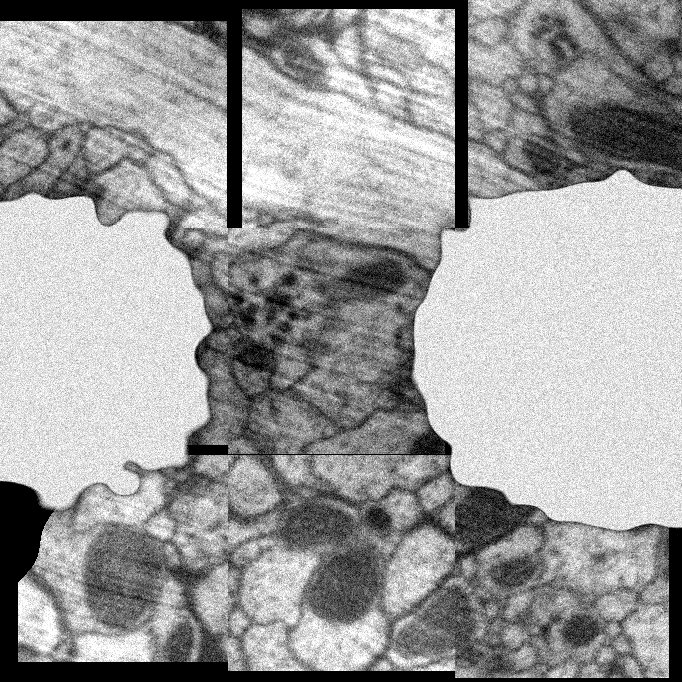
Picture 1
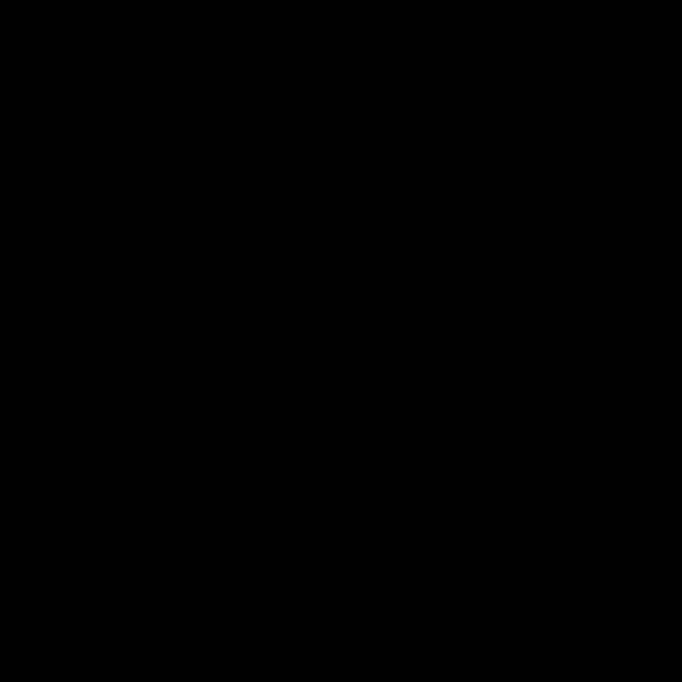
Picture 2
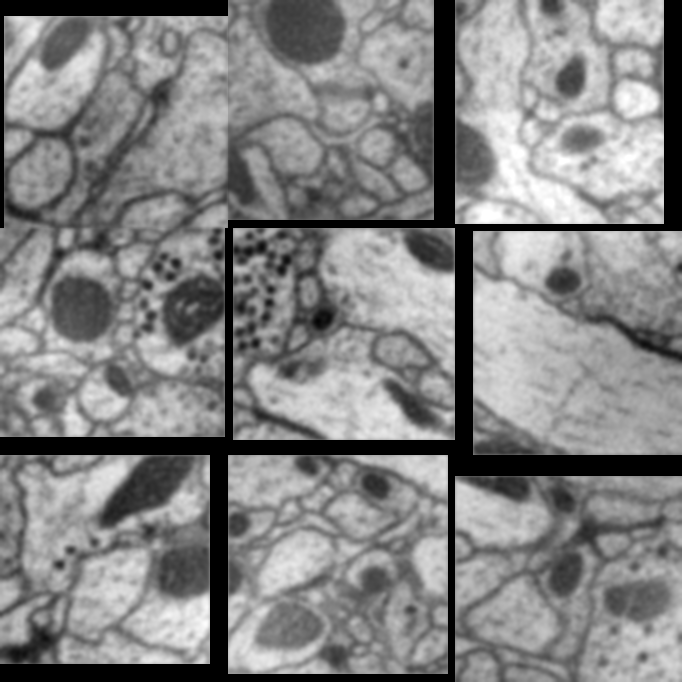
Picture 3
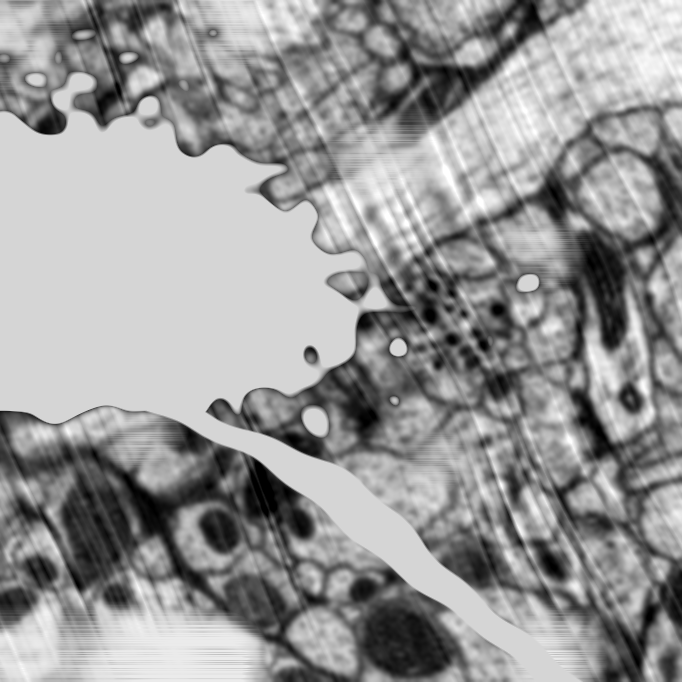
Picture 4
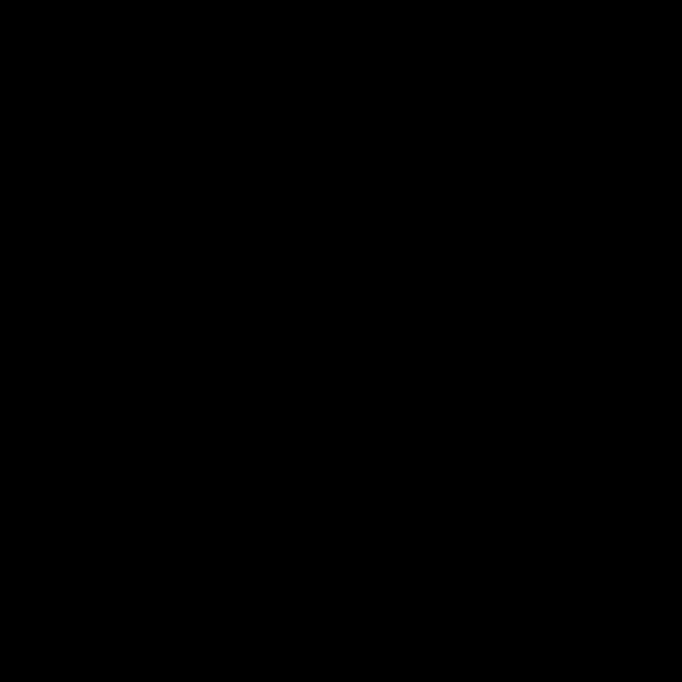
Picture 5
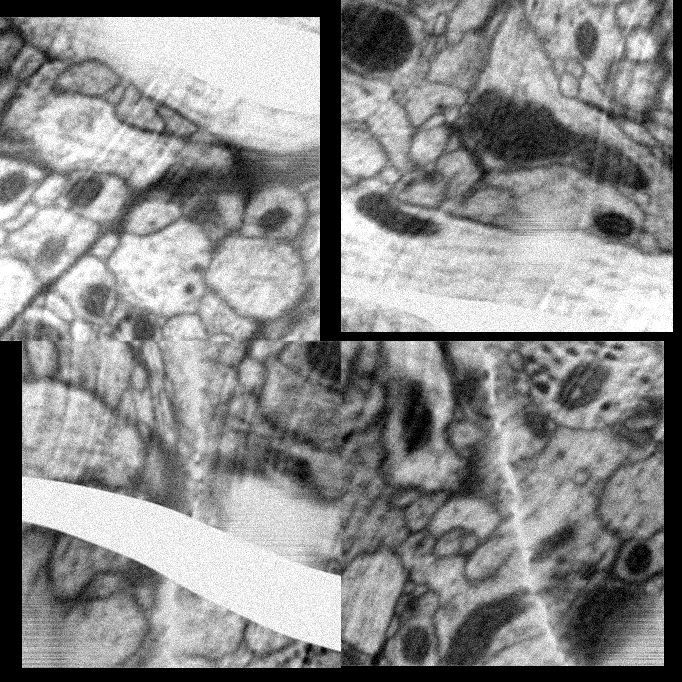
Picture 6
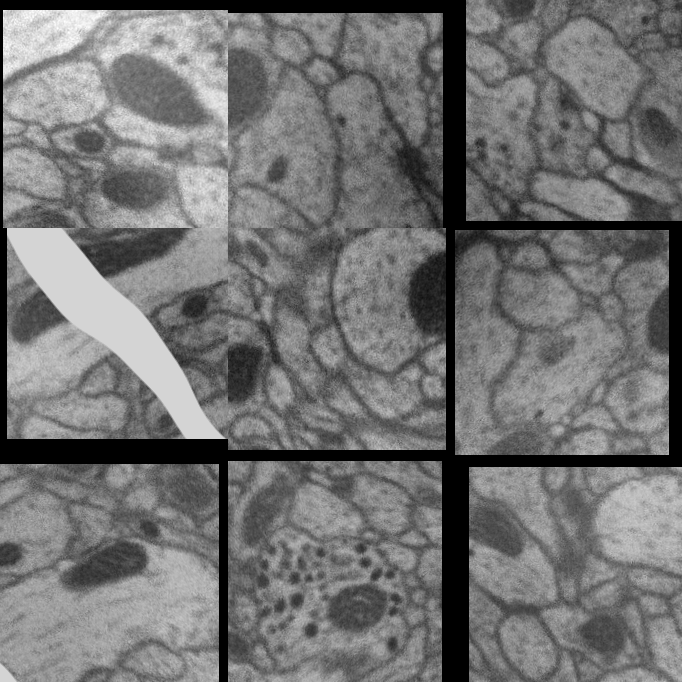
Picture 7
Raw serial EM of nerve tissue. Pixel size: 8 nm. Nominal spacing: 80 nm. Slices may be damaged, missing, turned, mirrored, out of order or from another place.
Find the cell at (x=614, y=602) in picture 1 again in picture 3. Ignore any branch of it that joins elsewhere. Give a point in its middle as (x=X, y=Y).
(x=482, y=672)

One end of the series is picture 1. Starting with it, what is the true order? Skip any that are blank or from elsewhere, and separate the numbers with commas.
1, 4, 6, 3, 7

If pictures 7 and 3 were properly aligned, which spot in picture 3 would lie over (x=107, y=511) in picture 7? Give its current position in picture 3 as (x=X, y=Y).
(x=426, y=213)

